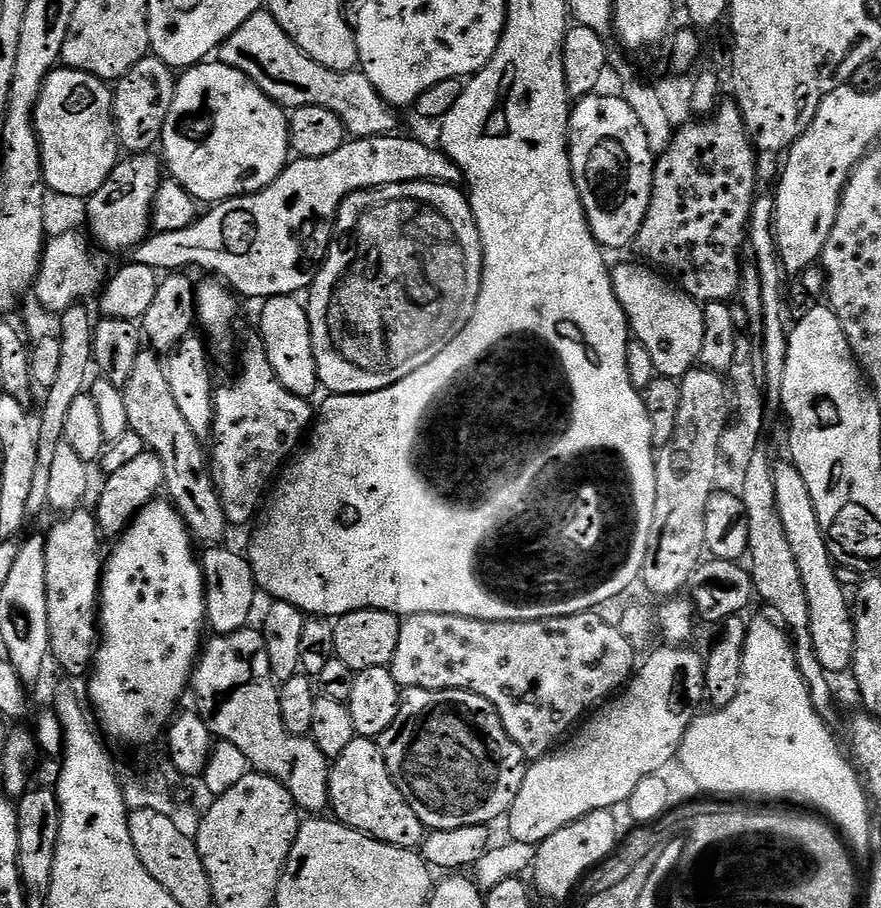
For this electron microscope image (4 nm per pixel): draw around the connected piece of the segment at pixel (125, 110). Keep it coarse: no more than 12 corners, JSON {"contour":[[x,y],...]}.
{"contour":[[144,57],[113,95],[119,143],[144,154],[176,106],[173,69]]}

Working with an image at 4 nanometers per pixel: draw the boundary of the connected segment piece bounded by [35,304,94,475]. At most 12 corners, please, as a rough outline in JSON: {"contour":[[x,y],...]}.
{"contour":[[85,305],[59,317],[61,365],[37,427],[35,474],[49,472],[67,411],[86,388],[94,324]]}

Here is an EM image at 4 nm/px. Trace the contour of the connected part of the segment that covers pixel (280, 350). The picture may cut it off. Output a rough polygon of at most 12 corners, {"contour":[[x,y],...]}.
{"contour":[[269,296],[260,336],[270,366],[290,390],[320,388],[308,309]]}

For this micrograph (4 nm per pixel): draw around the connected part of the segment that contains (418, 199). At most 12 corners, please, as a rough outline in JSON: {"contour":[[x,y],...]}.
{"contour":[[409,184],[360,220],[336,349],[385,385],[480,303],[469,197]]}

